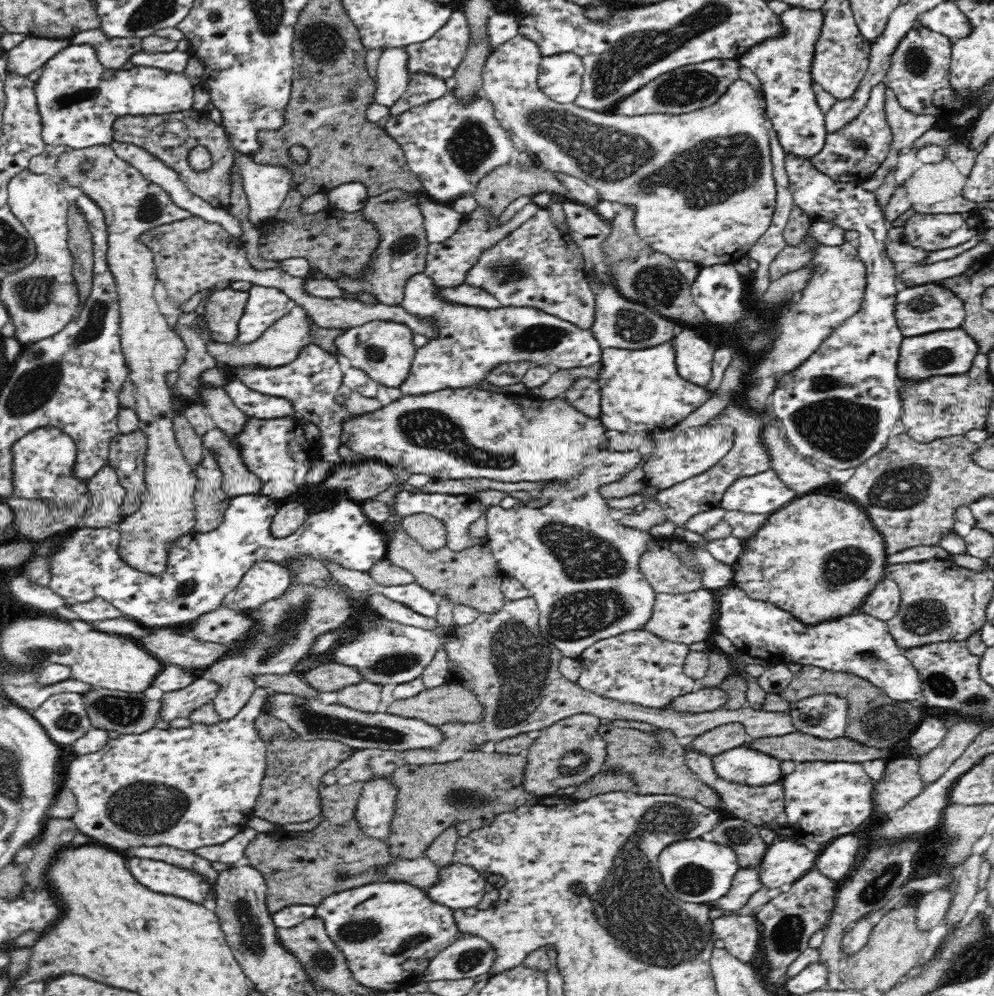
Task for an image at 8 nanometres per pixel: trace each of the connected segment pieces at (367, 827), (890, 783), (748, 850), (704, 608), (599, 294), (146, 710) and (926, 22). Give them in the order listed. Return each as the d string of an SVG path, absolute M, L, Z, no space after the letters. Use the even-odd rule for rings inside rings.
M374 776L364 782L355 810L361 831L369 838L386 841L394 817L397 787L390 776Z
M915 755L892 757L886 764L882 778L875 782L874 811L890 816L900 810L922 792L922 782L919 758Z
M728 815L701 839L731 848L736 853L740 867L758 869L768 848L759 831L760 828L751 822Z
M700 588L684 594L656 593L654 610L650 620L644 624L644 629L670 642L686 645L704 642L715 633L712 624L714 624L716 609L716 592L708 589Z
M593 274L587 275L587 280L596 300L594 324L588 331L592 333L596 340L600 341L602 348L644 350L644 348L652 348L658 346L658 344L664 344L664 342L672 340L677 335L677 331L680 328L679 323L659 315L646 305L626 299L614 286L604 284Z
M94 688L83 695L83 703L94 727L105 731L116 730L120 734L142 734L156 727L161 701L150 700L144 693L128 693Z
M952 1L938 3L934 8L921 12L917 19L922 26L946 36L951 41L968 36L972 30L968 17Z

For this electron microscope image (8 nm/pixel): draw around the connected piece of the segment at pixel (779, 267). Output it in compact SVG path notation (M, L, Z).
M808 231L797 246L786 245L768 268L770 282L785 274L800 270L804 264L808 264L812 254L818 250L819 244Z

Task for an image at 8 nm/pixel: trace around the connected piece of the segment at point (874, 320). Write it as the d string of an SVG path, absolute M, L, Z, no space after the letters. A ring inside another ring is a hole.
M785 154L784 163L794 204L806 212L810 219L830 222L845 231L858 230L857 251L865 264L867 274L866 290L860 310L835 328L832 334L822 341L818 350L800 366L782 375L771 395L769 410L779 422L789 443L800 455L814 458L814 461L826 465L827 468L848 470L879 454L893 434L905 432L900 420L903 410L902 400L899 398L901 380L896 372L900 344L905 336L894 316L896 294L901 287L896 278L894 262L886 253L886 234L889 226L872 191L864 190L862 185L840 183L826 177L811 165L811 158Z

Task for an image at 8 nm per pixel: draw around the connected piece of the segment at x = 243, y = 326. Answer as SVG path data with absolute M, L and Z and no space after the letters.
M253 284L250 290L244 314L238 325L235 344L250 344L256 342L276 320L286 316L296 302L284 294L278 287Z

